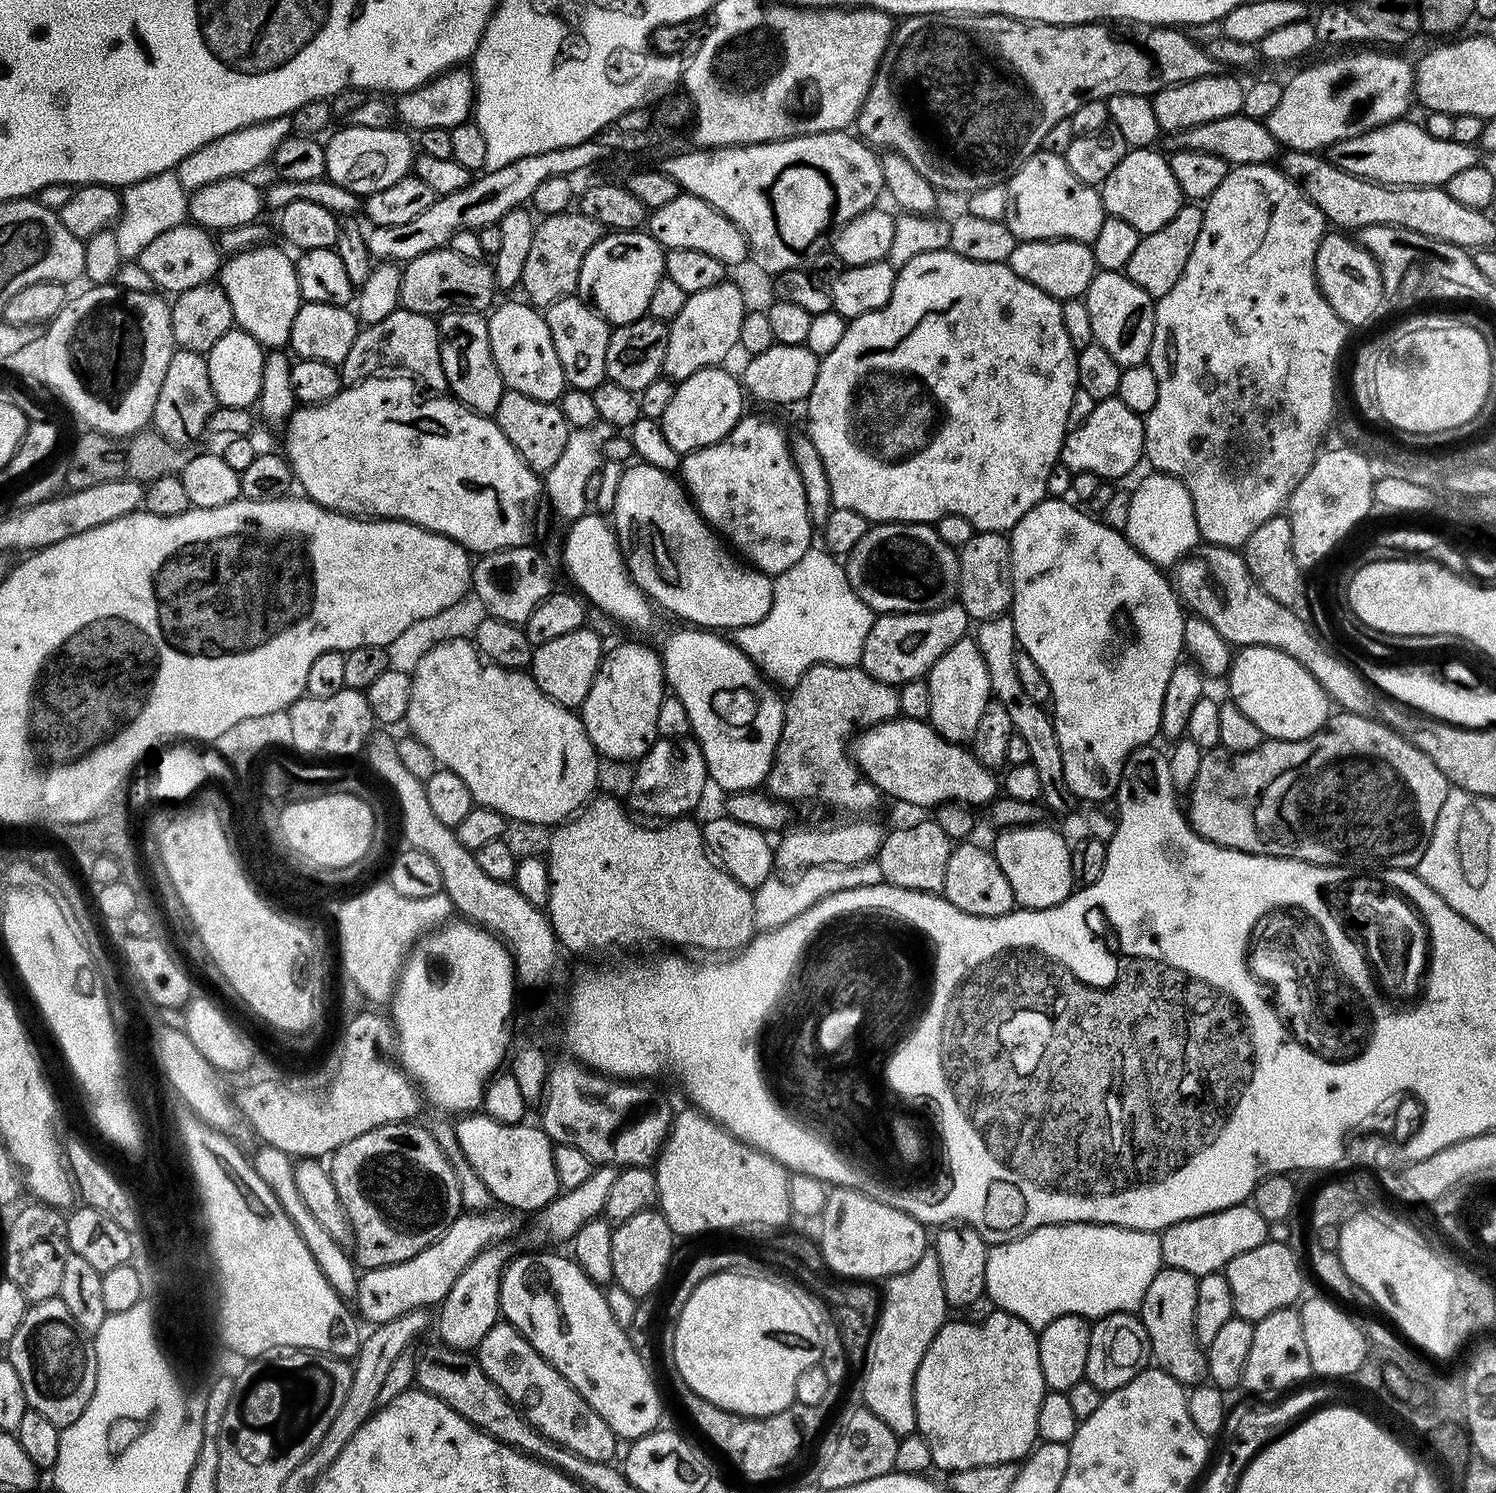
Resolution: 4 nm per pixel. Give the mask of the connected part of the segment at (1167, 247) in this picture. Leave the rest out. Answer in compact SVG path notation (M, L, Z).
M1188 202L1160 230L1141 235L1134 254L1130 254L1126 269L1130 282L1142 286L1142 290L1149 292L1153 298L1165 296L1174 282L1178 282L1182 270L1186 270L1190 250L1194 250L1194 242L1198 242L1198 230L1202 230L1203 217L1203 207L1199 203Z

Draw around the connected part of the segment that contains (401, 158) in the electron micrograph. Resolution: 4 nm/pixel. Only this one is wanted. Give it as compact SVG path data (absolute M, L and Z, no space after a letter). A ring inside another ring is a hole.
M352 124L340 128L324 144L324 167L327 179L349 188L362 198L373 192L393 186L414 168L414 140L407 136L407 131L399 132L395 126L371 128ZM413 148L413 152L412 152Z

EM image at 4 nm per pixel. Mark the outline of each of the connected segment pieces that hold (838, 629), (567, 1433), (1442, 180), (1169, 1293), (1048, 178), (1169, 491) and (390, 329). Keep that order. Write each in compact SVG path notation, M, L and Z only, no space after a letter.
M813 546L809 548L806 554L802 554L802 558L798 558L798 562L794 562L794 566L790 566L790 570L781 572L779 576L775 577L772 585L772 605L766 614L766 618L762 618L762 622L754 622L750 626L742 626L735 629L734 642L756 663L757 668L764 673L765 677L773 685L781 686L780 684L785 684L785 686L791 686L799 682L805 670L812 668L816 664L837 664L838 666L846 666L847 668L859 665L862 658L862 650L866 646L866 634L870 634L870 626L873 619L874 613L872 609L862 602L862 598L853 590L851 582L848 581L845 565L835 555Z
M497 1322L490 1326L490 1330L486 1330L486 1336L474 1349L474 1357L481 1369L488 1375L490 1382L496 1385L498 1390L502 1390L502 1394L506 1394L508 1401L528 1419L530 1426L534 1426L546 1438L594 1462L606 1464L613 1459L618 1439L610 1426L583 1400L582 1394L512 1324Z
M1408 118L1391 120L1368 132L1339 140L1327 149L1327 159L1350 174L1393 186L1444 186L1454 174L1470 170L1470 166L1478 163L1473 145L1436 138L1419 123L1410 121Z
M1161 1267L1138 1309L1138 1317L1149 1336L1150 1356L1155 1367L1185 1386L1195 1386L1206 1376L1206 1352L1194 1334L1196 1281L1197 1277L1186 1270Z
M1037 152L1019 161L1020 169L1006 180L1008 205L1004 220L1021 240L1082 240L1091 242L1106 219L1104 204L1093 185L1082 182L1066 166L1063 156Z
M1155 470L1149 473L1137 482L1136 489L1131 489L1130 514L1122 531L1151 564L1175 566L1201 543L1194 502L1190 490L1178 478Z
M397 307L395 312L386 314L382 322L364 324L357 331L350 352L338 366L341 381L351 386L377 375L381 370L403 370L417 381L425 380L432 390L447 389L448 379L442 370L440 357L439 323L426 314Z

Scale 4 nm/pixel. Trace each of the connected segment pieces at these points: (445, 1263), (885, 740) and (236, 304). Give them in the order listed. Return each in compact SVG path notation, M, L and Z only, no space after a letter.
M502 1210L492 1211L465 1211L465 1216L458 1217L456 1221L453 1219L435 1240L429 1242L418 1254L414 1254L414 1258L361 1271L354 1293L354 1308L359 1319L369 1320L369 1325L375 1326L390 1322L390 1318L398 1318L398 1314L406 1314L406 1310L439 1305L446 1298L450 1286L454 1286L454 1278L458 1278L458 1274L472 1259L497 1241L505 1241L505 1237L511 1232L511 1215Z
M903 718L887 720L884 724L863 729L851 744L852 756L856 759L855 767L862 773L863 779L880 789L885 797L893 796L904 804L917 804L918 807L929 810L949 802L969 806L977 806L976 804L988 806L997 799L998 780L997 777L996 780L992 777L995 776L993 769L982 766L982 762L978 762L976 755L967 747L942 738L942 734L933 730L931 723Z
M255 246L246 248L229 255L223 261L218 273L218 283L224 289L226 298L230 298L232 307L232 319L235 327L248 332L261 346L268 350L280 350L288 344L290 338L290 326L294 322L294 314L301 306L300 291L298 290L298 278L293 257L283 252L285 249L270 248L271 246Z

